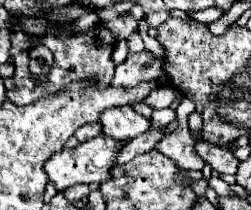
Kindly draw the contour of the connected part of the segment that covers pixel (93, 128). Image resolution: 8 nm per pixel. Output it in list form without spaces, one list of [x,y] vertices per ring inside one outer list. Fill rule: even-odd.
[[[98,122],[86,124],[86,126],[82,126],[82,128],[78,128],[78,130],[74,132],[74,138],[76,138],[78,142],[86,142],[86,140],[90,140],[90,138],[94,138],[94,136],[100,136],[100,124],[98,124]]]

